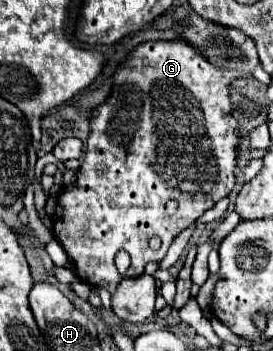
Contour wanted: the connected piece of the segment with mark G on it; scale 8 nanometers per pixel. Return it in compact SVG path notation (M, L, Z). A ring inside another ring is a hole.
M145 41L141 43L123 63L121 67L115 71L113 75L113 87L111 87L111 95L107 97L107 101L103 105L99 105L91 119L89 119L89 139L87 139L87 149L85 149L85 161L79 169L79 187L75 189L65 189L59 199L57 199L57 209L53 213L53 233L57 237L57 241L61 241L63 249L67 251L67 255L73 259L75 269L79 279L83 279L85 283L89 283L91 287L105 287L109 293L115 293L119 281L123 279L123 275L117 271L115 267L115 255L119 251L127 251L131 255L131 267L127 269L125 277L139 277L145 271L145 265L151 261L161 261L171 245L171 241L183 231L187 229L197 217L201 217L207 209L211 209L219 199L227 197L231 193L231 189L237 183L235 177L235 169L237 169L237 157L239 157L239 141L241 141L241 127L237 123L237 119L233 119L231 115L231 101L229 101L229 85L231 81L235 81L241 73L239 71L231 71L225 67L217 67L213 65L209 59L205 59L205 55L201 51L197 51L191 43L187 41ZM173 199L177 201L177 213L175 215L167 215L165 213L165 205L167 201ZM151 237L159 237L163 241L159 251L151 251L149 249L149 239Z

